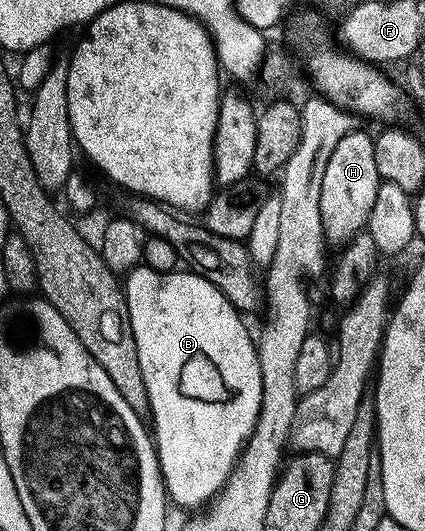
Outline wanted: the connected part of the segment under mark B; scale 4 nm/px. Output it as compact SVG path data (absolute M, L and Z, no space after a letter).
M136 266L126 273L125 293L137 357L148 392L149 420L155 423L153 443L163 487L174 507L176 504L179 508L202 509L202 504L210 505L223 491L259 420L263 379L253 332L251 336L239 309L232 306L213 282L190 270L158 272Z

